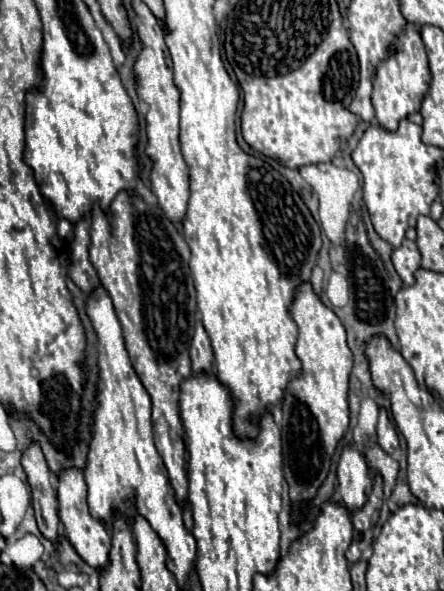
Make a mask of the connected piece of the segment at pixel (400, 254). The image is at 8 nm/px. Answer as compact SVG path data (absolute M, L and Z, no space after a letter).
M404 240L404 244L392 252L392 262L404 284L410 286L414 282L414 272L420 268L420 252L416 242Z

